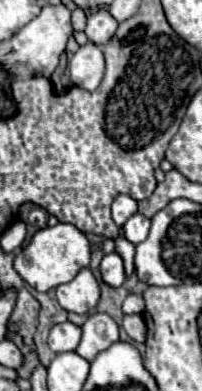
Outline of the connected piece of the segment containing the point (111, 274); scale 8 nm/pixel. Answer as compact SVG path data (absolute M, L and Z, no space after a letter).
M117 252L103 256L99 270L101 270L101 278L103 278L105 284L109 284L109 286L113 286L113 288L123 286L123 282L125 282L123 260L121 260L121 256L119 256Z

